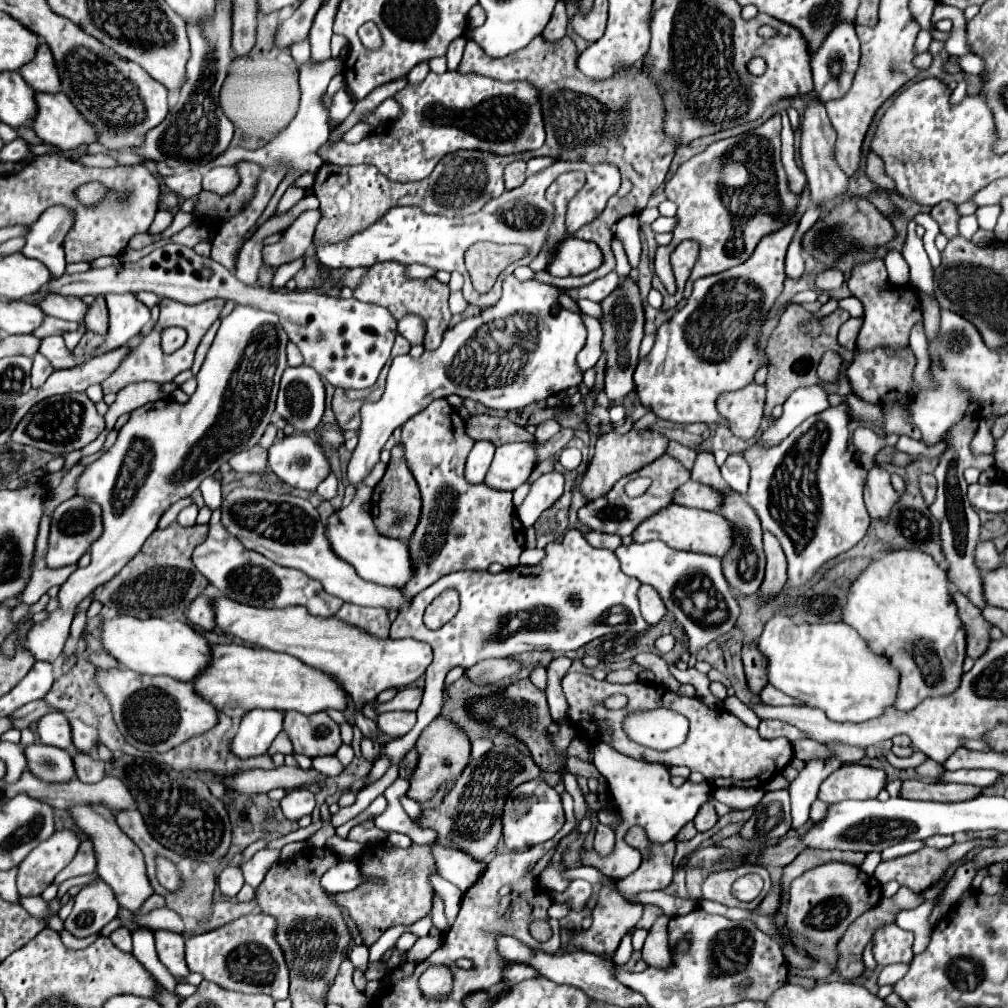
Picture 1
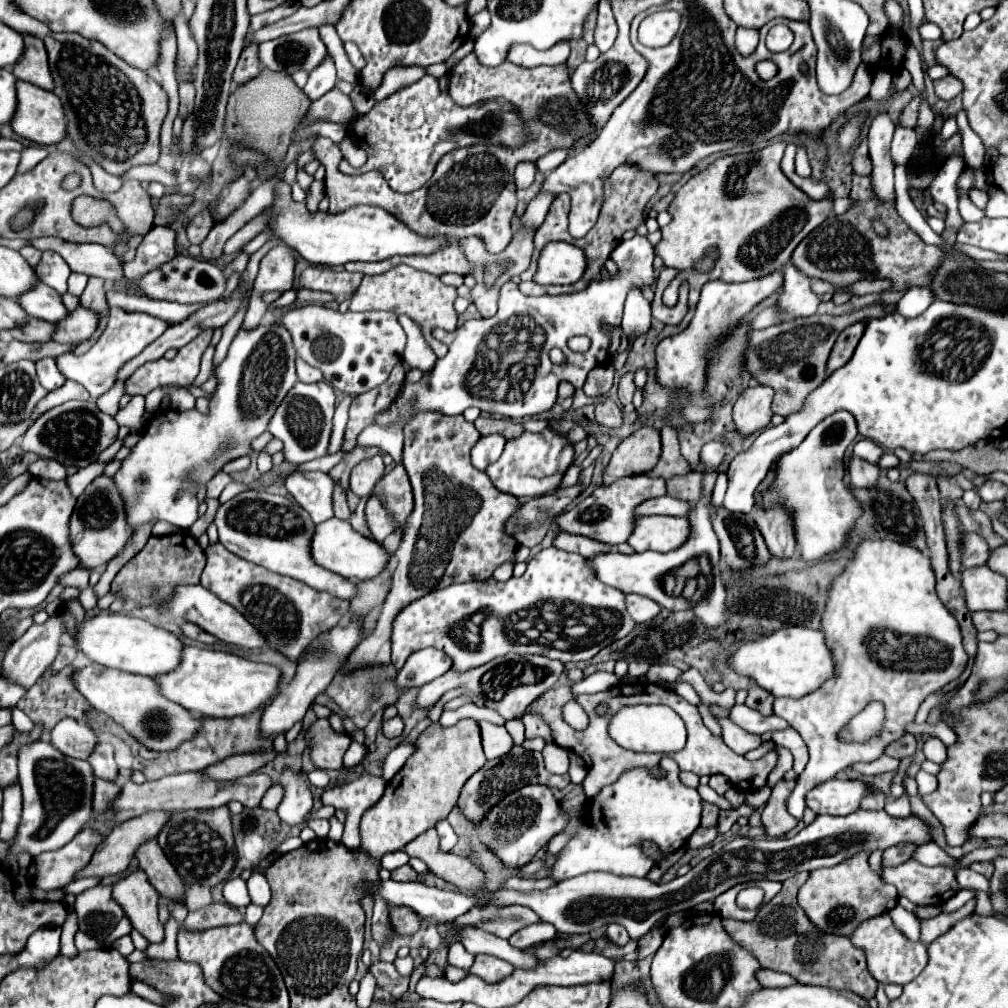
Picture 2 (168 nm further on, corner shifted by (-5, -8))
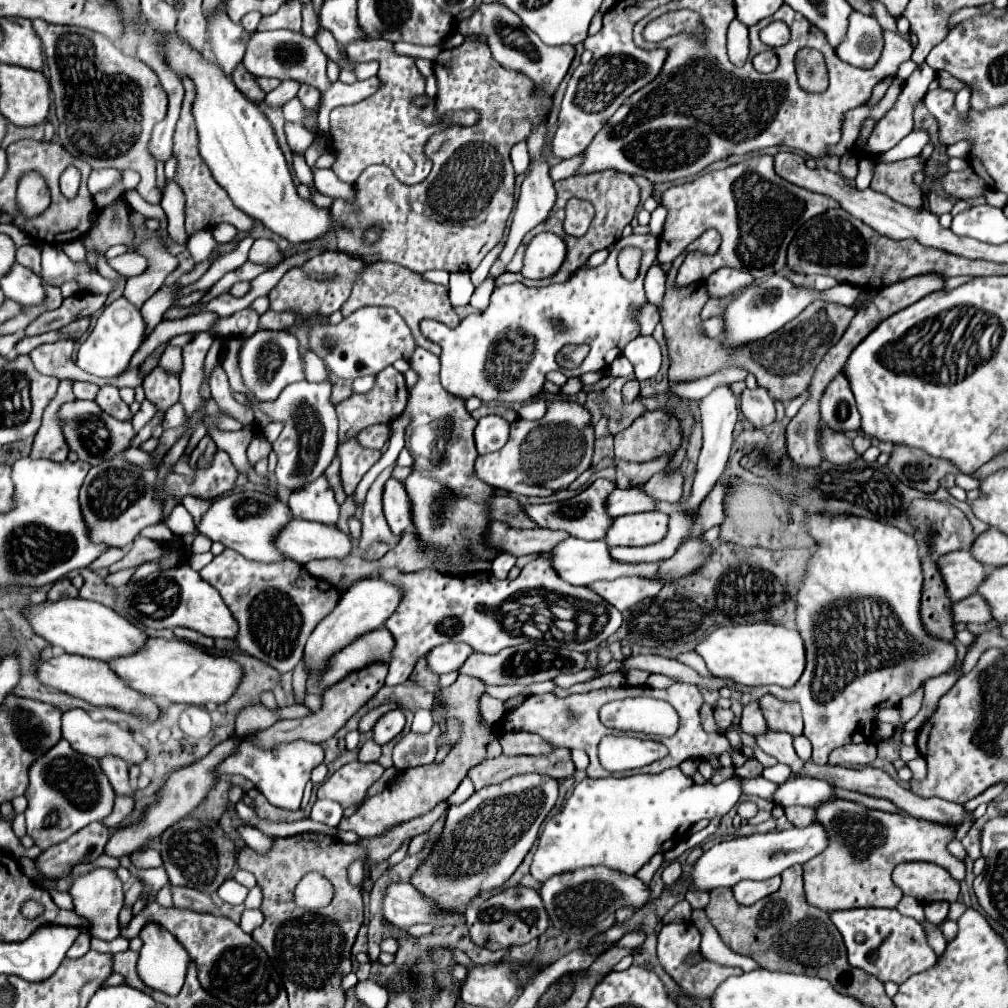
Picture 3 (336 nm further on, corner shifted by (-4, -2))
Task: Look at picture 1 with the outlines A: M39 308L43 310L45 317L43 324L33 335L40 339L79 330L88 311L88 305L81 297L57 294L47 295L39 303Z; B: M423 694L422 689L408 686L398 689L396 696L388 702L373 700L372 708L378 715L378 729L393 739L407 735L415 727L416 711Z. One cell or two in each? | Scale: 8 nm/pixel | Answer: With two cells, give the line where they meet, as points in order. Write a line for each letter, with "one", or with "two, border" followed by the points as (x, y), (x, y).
A: two, border (45, 316), (51, 315), (79, 323)
B: two, border (415, 712), (394, 710), (385, 711), (378, 715)

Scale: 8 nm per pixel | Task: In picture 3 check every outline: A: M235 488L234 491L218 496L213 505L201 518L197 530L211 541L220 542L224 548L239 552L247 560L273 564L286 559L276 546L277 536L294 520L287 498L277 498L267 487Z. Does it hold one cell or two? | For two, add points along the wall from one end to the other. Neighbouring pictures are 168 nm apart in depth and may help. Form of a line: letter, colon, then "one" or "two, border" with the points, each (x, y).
A: one

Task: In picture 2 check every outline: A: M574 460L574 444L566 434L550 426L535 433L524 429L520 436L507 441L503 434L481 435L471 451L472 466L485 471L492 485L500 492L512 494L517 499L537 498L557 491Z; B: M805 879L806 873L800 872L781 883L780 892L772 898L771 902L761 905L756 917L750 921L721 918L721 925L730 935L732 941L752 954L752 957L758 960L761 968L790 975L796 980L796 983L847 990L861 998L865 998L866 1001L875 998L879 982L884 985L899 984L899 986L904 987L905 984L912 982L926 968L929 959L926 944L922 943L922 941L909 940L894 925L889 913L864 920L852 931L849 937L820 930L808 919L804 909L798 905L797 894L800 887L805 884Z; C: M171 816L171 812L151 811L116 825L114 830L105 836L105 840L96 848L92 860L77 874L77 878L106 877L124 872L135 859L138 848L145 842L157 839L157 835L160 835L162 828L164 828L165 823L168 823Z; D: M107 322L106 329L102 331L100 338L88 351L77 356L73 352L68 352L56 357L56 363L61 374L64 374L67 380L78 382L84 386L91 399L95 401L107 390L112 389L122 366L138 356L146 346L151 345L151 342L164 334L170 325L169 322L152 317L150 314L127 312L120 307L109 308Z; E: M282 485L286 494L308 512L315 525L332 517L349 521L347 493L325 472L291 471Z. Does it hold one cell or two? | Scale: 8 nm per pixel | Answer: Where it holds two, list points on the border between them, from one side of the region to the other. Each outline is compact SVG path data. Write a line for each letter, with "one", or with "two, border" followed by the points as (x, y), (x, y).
A: two, border (507, 441), (500, 455), (485, 470)
B: two, border (849, 936), (849, 940), (863, 952), (867, 970), (878, 982)
C: one
D: one
E: two, border (336, 484), (332, 492), (332, 510), (335, 516)

